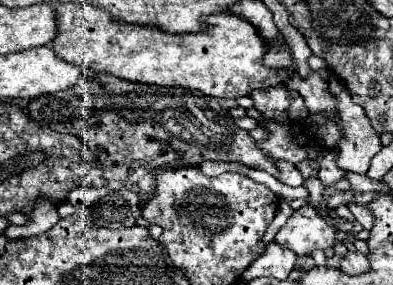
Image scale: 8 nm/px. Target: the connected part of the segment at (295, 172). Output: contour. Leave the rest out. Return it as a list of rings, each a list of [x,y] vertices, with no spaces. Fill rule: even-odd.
[[[273,159],[273,163],[275,163],[277,169],[279,169],[277,179],[279,179],[281,183],[291,185],[291,187],[303,185],[303,177],[301,177],[301,173],[299,173],[299,169],[297,169],[295,165],[291,165],[291,163],[287,163],[287,161],[277,161],[277,159]]]

